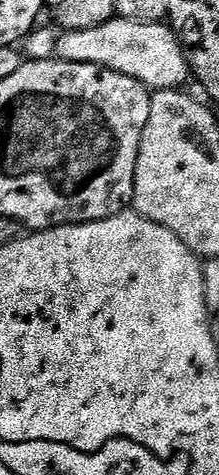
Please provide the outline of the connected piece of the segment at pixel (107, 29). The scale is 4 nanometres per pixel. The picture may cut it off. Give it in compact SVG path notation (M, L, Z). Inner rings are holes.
M114 18L98 25L94 29L82 29L81 31L65 31L56 40L55 58L64 59L67 63L93 63L99 67L105 67L111 71L122 73L126 77L134 77L143 87L152 91L170 91L183 88L184 82L190 79L188 55L176 32L167 22L139 23L129 19Z

